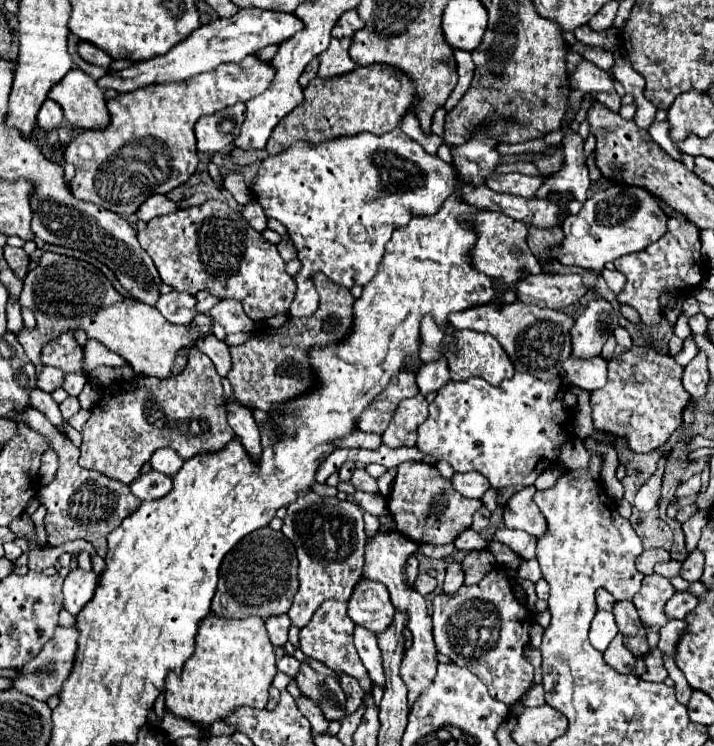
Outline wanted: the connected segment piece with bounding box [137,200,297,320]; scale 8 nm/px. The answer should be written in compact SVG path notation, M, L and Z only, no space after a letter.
M207 200L203 206L191 206L169 216L157 216L147 222L147 228L139 232L137 238L141 248L153 258L159 278L179 292L195 296L199 290L207 290L217 298L239 300L245 314L255 320L267 320L279 312L287 312L295 298L295 280L285 272L285 262L281 260L277 248L255 232L249 222L227 202Z

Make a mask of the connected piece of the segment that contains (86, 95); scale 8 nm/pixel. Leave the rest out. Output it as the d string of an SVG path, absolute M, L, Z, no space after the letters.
M69 70L49 92L49 100L55 100L67 122L81 130L103 128L107 124L107 106L103 90L95 86L95 80L83 70Z

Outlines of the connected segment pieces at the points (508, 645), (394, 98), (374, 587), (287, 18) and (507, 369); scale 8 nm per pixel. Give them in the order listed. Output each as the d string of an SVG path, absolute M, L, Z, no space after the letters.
M493 568L475 586L461 586L455 594L439 594L433 600L431 618L437 650L479 676L495 700L513 706L531 688L533 666L525 660L523 648L529 644L533 614L511 592L503 568Z
M383 64L367 66L367 68L355 68L353 72L347 72L343 76L333 78L315 78L305 90L305 102L299 104L291 114L287 114L279 126L275 126L267 146L263 150L231 150L231 160L235 166L249 166L257 160L265 160L269 156L275 156L295 142L307 142L307 144L321 144L333 138L341 136L353 136L359 132L371 132L371 134L385 134L393 130L405 116L405 112L413 104L413 84L411 80Z
M363 580L355 586L349 600L349 618L357 626L363 626L373 634L381 634L391 626L393 616L395 608L385 586L371 580Z
M249 8L239 10L231 18L219 18L215 22L201 26L199 30L193 30L193 34L187 40L179 42L179 46L175 46L175 50L167 54L143 62L135 62L133 66L121 72L107 72L103 78L97 80L97 86L103 90L113 88L117 92L133 92L135 88L143 88L147 84L179 82L201 72L211 72L219 64L241 62L247 54L255 54L259 48L269 44L279 44L291 38L291 34L299 32L301 28L303 22L299 22L299 18L295 18L293 14L279 14L271 10L249 10Z
M459 330L455 334L455 346L445 352L445 358L449 364L451 380L467 380L471 376L479 376L479 378L487 380L489 384L501 384L505 378L511 378L515 372L509 356L499 346L497 340L491 338L489 334L481 334L481 332L473 332L473 330Z

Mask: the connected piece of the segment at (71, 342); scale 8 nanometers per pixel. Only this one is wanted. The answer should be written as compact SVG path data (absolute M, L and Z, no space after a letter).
M63 332L47 342L47 346L43 346L41 350L41 364L59 368L65 374L79 372L87 376L87 372L83 370L83 348L77 344L73 332Z

